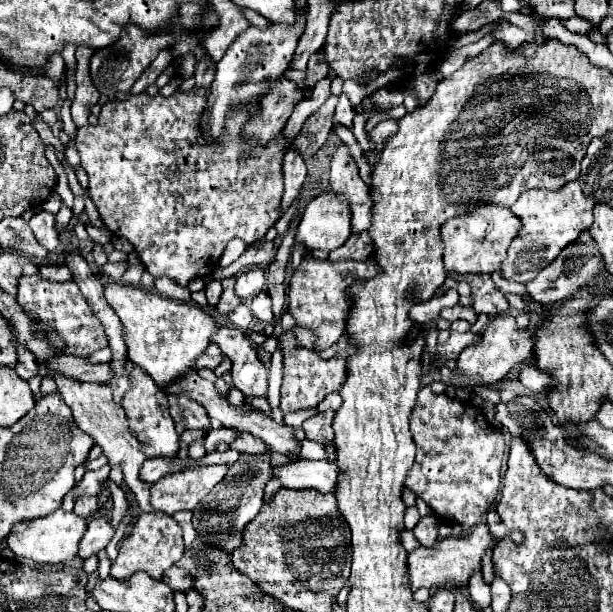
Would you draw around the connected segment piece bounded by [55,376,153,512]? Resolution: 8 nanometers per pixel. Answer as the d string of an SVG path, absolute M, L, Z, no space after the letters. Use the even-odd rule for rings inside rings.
M55 376L55 382L57 382L57 392L63 396L65 404L71 408L73 420L77 422L77 426L83 432L87 432L95 440L97 446L101 446L103 456L109 460L109 466L121 466L125 484L133 490L139 508L143 512L153 512L153 506L149 502L149 488L153 486L153 482L141 480L141 466L149 458L143 454L143 444L129 430L129 422L127 422L123 406L113 402L113 396L105 384L75 382L75 380L69 380L63 376Z

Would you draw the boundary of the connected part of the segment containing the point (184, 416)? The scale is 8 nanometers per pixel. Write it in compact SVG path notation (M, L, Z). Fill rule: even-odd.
M177 396L177 400L181 400L181 408L177 408L177 404L169 404L171 416L175 420L181 420L185 428L197 428L197 430L207 432L209 422L211 422L207 410L201 404L189 400L187 396Z

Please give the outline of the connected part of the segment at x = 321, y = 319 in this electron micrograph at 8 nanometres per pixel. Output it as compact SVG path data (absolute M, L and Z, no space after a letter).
M305 258L301 266L295 270L289 284L289 310L287 312L295 318L297 326L309 328L315 332L317 340L313 348L317 352L327 350L345 334L345 308L349 308L345 300L345 288L349 288L353 280L365 280L377 274L377 268L373 268L373 260L357 262L357 268L341 270L341 266L347 266L347 262L341 260L335 264L329 264L327 260Z

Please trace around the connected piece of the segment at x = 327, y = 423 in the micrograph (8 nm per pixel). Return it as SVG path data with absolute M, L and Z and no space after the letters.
M327 410L327 412L321 412L321 414L305 420L303 430L305 430L307 438L313 440L313 442L319 442L319 440L329 440L331 442L333 440L333 428L331 428L333 416L335 416L335 412Z

